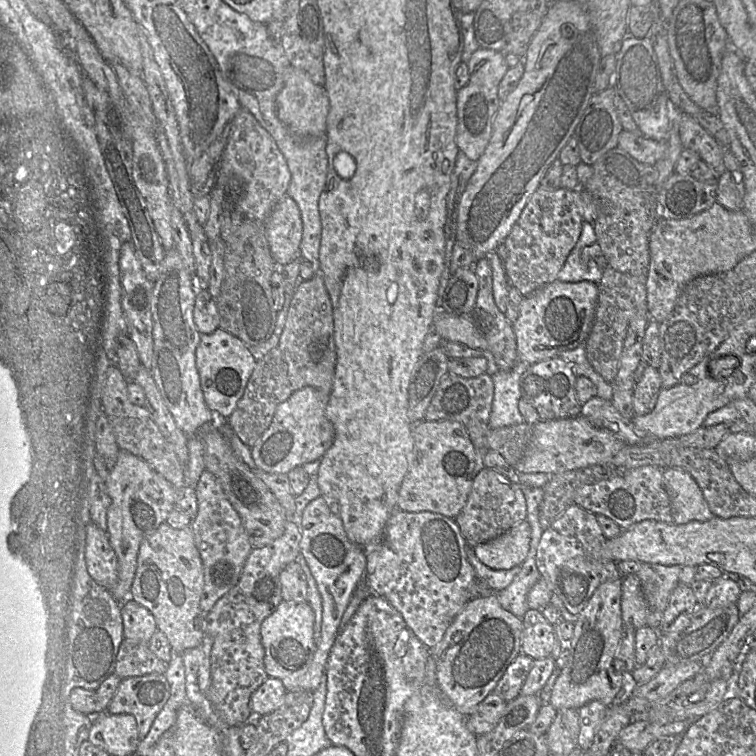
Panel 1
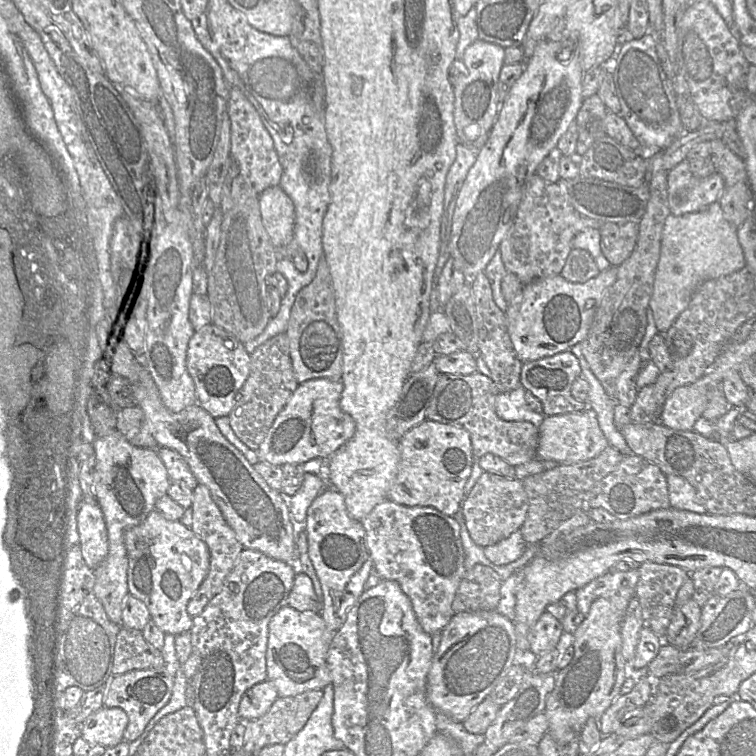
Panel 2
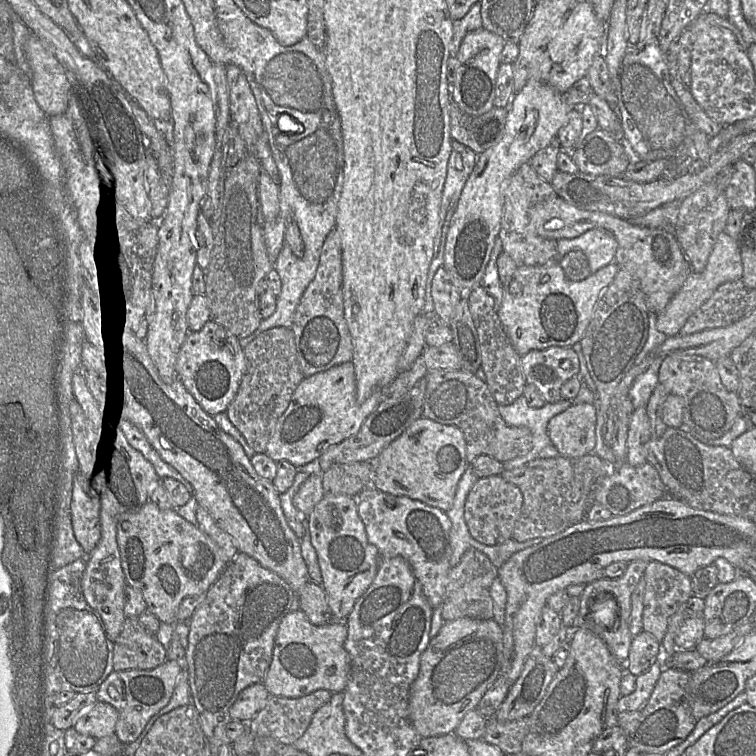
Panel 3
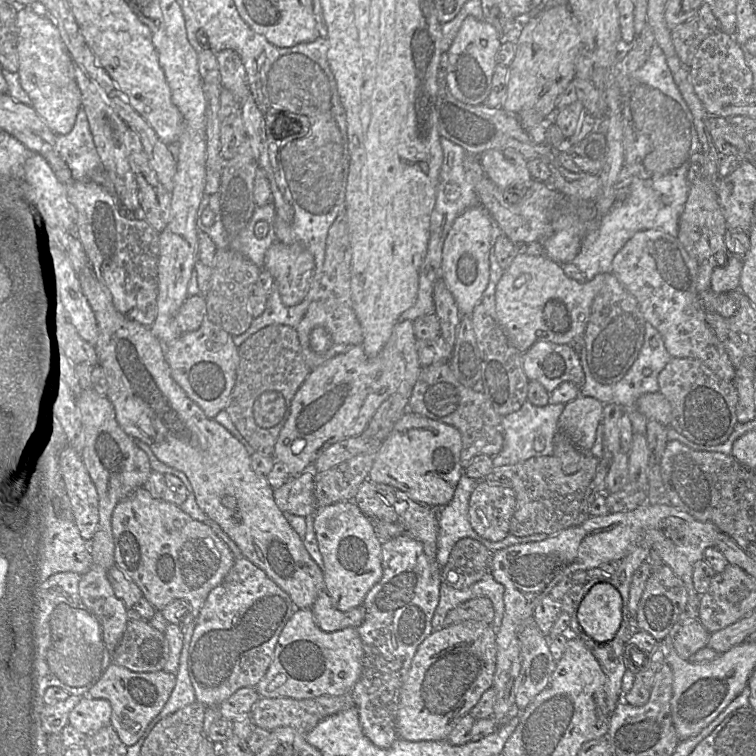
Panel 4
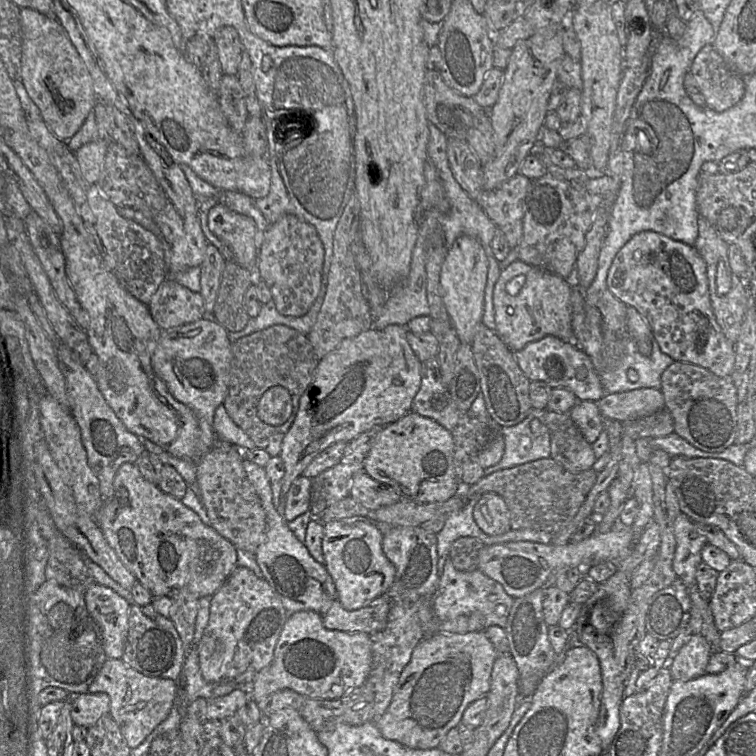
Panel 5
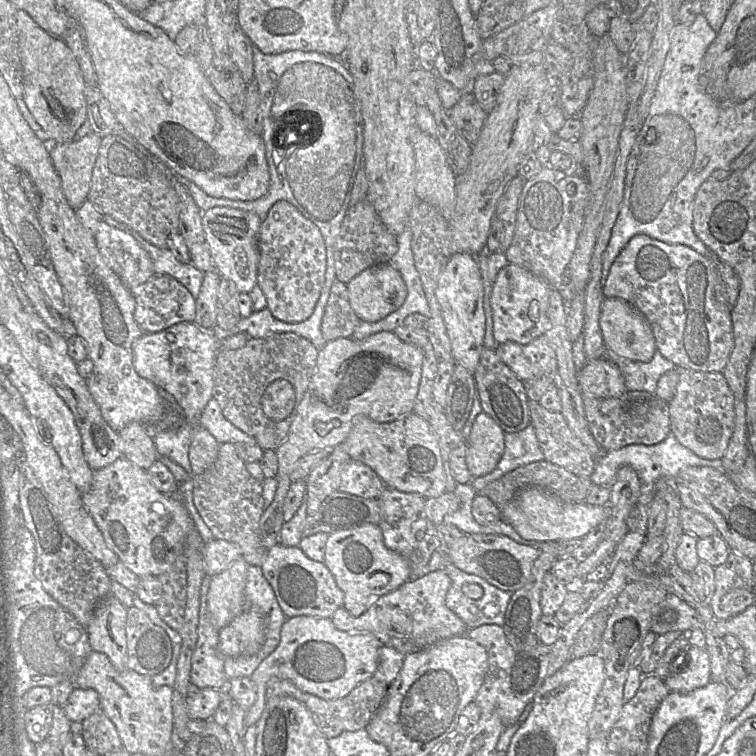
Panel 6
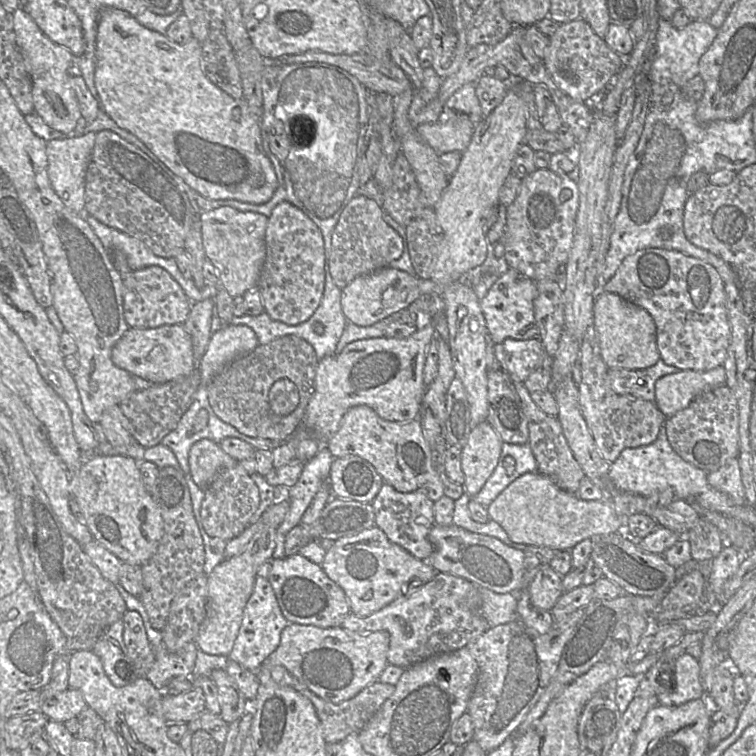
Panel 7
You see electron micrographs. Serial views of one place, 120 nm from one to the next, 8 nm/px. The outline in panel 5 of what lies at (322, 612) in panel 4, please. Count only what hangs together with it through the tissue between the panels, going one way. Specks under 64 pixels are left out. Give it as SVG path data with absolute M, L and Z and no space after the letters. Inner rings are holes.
M383 594L358 610L347 611L336 599L322 615L322 622L329 630L372 635L386 628L390 605L390 598Z

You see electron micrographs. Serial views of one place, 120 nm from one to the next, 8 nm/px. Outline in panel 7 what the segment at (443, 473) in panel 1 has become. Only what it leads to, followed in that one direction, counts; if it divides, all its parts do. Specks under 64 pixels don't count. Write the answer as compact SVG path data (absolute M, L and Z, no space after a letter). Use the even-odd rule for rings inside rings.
M358 405L344 414L338 431L327 440L325 446L334 458L353 455L368 461L384 483L399 492L424 489L433 502L444 495L443 482L434 466L429 444L418 419L409 422L387 421L369 406Z

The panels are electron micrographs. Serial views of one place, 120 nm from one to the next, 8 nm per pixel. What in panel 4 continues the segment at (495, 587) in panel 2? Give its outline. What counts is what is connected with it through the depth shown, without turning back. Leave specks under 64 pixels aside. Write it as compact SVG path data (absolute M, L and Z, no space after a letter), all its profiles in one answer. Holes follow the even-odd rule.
M463 538L451 550L448 562L442 568L442 582L462 590L480 581L492 572L493 553L480 542ZM474 598L450 610L444 618L442 628L464 621L476 621L491 624L494 619L494 614L494 607L489 598Z

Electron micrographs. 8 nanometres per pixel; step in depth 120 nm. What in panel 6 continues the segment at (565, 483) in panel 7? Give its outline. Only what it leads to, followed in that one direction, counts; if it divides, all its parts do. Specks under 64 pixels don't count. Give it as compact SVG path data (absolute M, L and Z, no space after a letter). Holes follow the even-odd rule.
M529 400L528 408L531 418L530 424L534 427L545 460L561 466L577 476L590 478L595 468L596 459L574 435L564 416L561 413L550 412L532 400Z

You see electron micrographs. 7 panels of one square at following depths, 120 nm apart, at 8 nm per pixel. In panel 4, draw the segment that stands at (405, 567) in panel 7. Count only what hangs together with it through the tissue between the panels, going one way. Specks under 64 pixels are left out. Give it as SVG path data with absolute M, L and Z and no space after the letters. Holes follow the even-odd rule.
M346 501L318 508L315 511L314 531L324 565L324 589L333 606L347 612L363 605L367 593L380 581L382 543L372 522L354 501Z

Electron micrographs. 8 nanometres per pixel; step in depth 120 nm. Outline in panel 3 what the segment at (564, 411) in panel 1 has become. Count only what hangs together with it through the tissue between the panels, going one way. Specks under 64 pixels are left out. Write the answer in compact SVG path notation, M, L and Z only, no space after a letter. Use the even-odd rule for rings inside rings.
M553 346L531 350L521 357L527 384L534 385L546 403L562 400L561 386L579 373L578 356L572 347Z

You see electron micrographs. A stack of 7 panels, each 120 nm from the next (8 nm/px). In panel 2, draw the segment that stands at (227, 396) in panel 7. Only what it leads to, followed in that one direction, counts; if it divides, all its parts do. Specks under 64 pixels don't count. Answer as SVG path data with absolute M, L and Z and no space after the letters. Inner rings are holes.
M279 333L259 345L250 354L250 373L239 390L235 405L228 415L230 426L236 436L247 447L256 451L276 416L286 405L298 385L286 333Z

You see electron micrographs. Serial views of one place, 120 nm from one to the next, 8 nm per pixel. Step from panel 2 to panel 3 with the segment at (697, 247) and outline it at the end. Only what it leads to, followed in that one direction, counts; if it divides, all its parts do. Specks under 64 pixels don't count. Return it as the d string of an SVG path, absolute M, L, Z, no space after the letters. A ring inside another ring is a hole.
M723 231L714 243L705 269L702 272L691 271L680 290L672 297L665 309L657 314L657 330L667 337L681 334L681 329L687 319L712 296L720 285L739 280L742 278L742 274L743 264L740 245Z

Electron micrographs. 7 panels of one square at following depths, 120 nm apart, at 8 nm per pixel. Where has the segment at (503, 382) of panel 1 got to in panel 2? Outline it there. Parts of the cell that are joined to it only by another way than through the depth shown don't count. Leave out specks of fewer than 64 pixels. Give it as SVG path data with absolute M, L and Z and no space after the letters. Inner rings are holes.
M522 385L510 392L498 393L495 402L496 414L500 419L508 422L531 422L538 429L546 416L543 413L531 411L524 394L525 389Z

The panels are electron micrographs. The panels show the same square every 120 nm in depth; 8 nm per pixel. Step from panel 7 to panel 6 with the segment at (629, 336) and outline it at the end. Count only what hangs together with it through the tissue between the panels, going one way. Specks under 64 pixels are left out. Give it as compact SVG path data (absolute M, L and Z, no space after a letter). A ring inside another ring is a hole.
M605 298L601 305L600 329L606 354L643 363L653 359L657 348L652 328L646 318L629 303L618 298Z

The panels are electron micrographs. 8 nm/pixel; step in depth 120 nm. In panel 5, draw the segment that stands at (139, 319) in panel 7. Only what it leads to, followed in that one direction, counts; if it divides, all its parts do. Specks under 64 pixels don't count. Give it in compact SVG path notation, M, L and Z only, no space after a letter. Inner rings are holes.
M167 277L148 303L149 313L161 331L196 322L204 317L203 297Z

